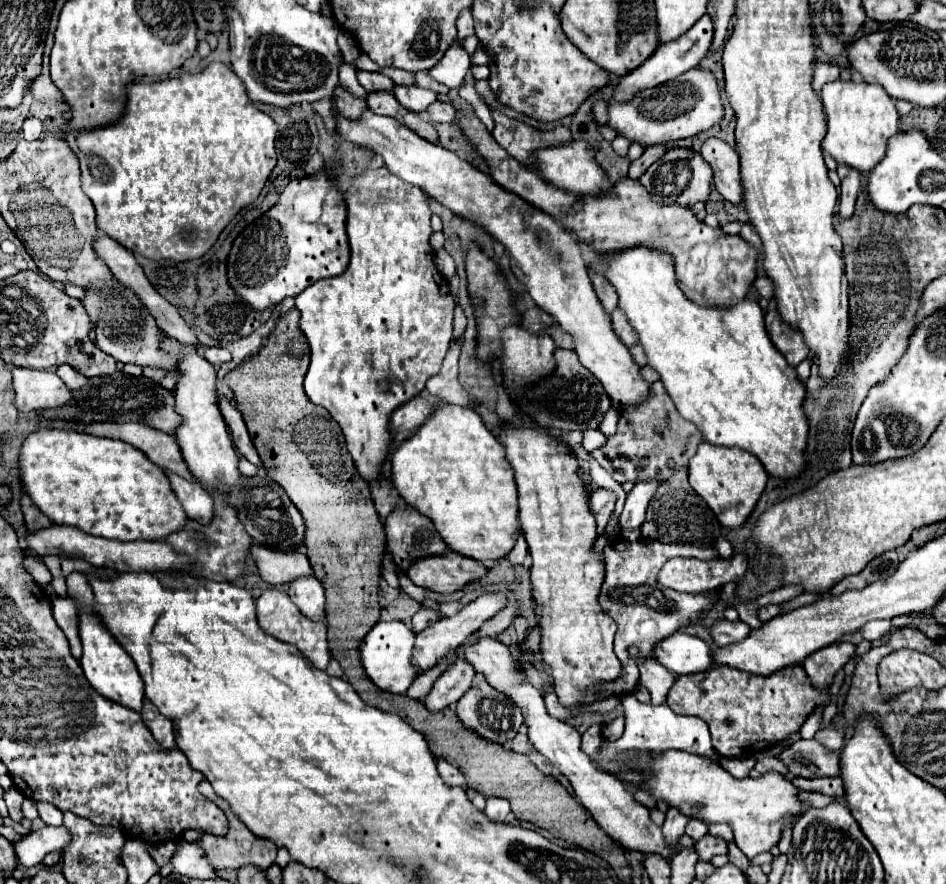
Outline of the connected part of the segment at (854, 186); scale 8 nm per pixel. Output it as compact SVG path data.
M838 164L838 176L842 180L838 218L848 220L852 216L852 212L854 212L854 204L856 204L860 188L862 188L862 174L848 168L846 164Z

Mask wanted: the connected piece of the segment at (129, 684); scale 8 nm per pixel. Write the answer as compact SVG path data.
M70 572L66 576L66 596L64 598L70 598L78 604L78 630L80 630L80 640L82 640L82 648L84 648L84 656L80 660L80 666L84 670L86 680L92 684L92 688L100 696L104 696L116 704L122 704L130 710L140 712L142 700L144 700L142 678L140 678L132 658L124 652L124 648L116 642L116 638L112 638L108 628L102 624L100 616L92 610L94 594L92 594L92 588L88 584L86 574Z

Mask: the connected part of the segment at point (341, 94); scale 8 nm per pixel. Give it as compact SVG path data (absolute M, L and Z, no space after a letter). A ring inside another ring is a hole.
M340 86L336 88L336 92L334 92L332 98L338 102L338 110L342 112L342 116L348 116L348 118L358 116L358 114L364 110L364 106L366 106L364 100L360 100L360 98L356 98L356 96L348 96L348 94L344 92L344 88L340 88Z

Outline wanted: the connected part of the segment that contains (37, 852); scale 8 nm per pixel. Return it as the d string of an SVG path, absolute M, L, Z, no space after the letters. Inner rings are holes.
M44 826L40 830L28 832L24 840L14 844L14 848L20 864L30 868L40 864L48 852L62 852L70 842L72 834L66 830L66 826Z

